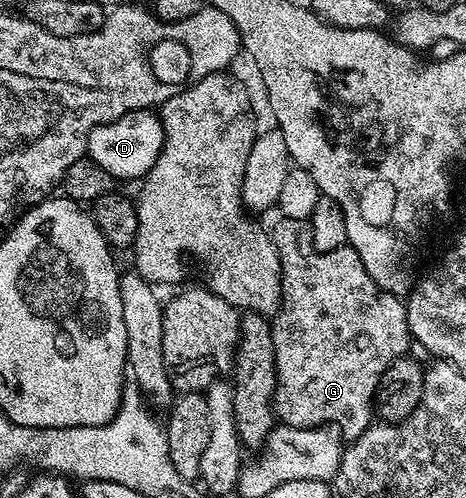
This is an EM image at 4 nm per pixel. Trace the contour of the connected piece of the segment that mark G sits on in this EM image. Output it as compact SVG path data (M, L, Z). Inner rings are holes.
M278 218L278 223L271 227L273 244L279 249L279 261L281 262L281 308L272 316L273 344L275 345L275 369L277 370L277 388L273 394L274 416L284 426L301 428L318 428L328 425L340 432L342 440L352 441L362 435L370 423L375 419L375 400L377 398L377 386L383 377L385 370L393 364L394 359L402 358L411 344L409 334L409 322L405 312L405 303L398 296L384 291L363 269L363 261L359 261L359 253L351 246L340 247L334 251L319 252L315 249L311 229L308 222L303 219Z

